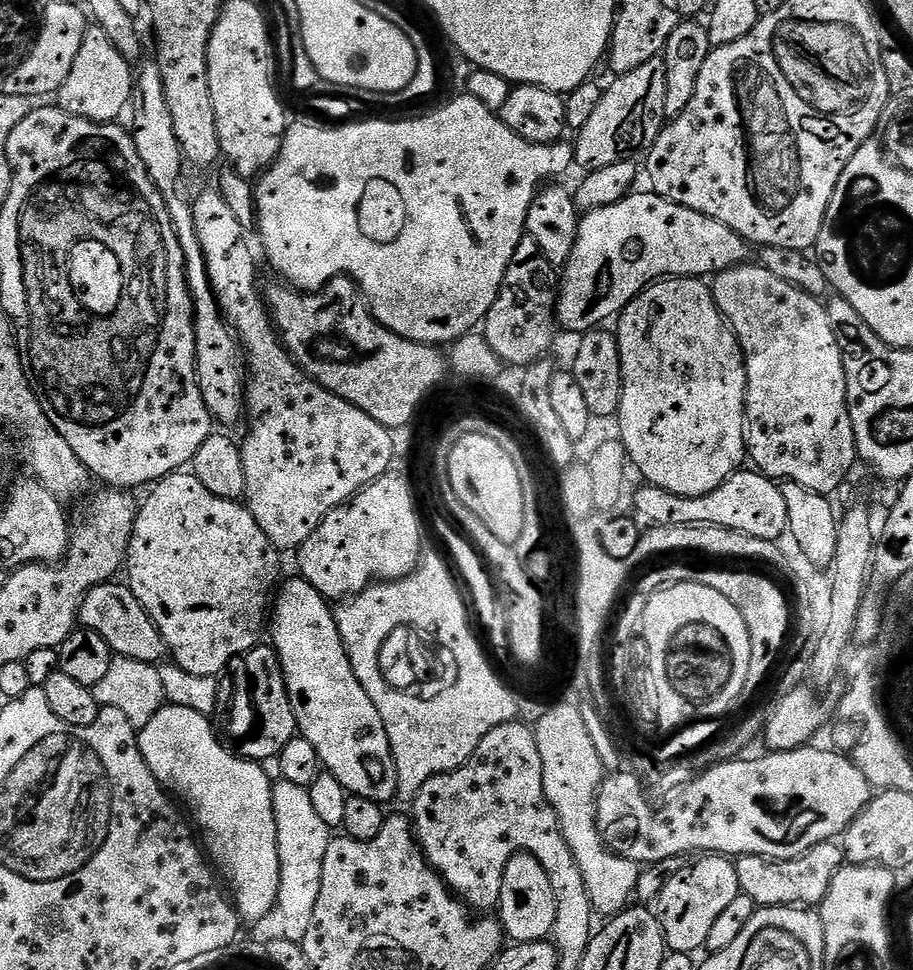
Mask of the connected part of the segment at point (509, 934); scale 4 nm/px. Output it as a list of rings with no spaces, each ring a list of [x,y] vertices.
[[[516,852],[506,862],[506,870],[502,874],[498,919],[504,935],[509,941],[521,944],[535,940],[548,940],[558,924],[556,899],[550,886],[550,878],[538,862],[528,852]]]

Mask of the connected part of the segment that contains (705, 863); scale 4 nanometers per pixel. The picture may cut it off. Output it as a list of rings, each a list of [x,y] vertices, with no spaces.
[[[704,854],[693,860],[696,861],[689,868],[688,865],[681,867],[669,878],[658,897],[658,915],[668,952],[696,954],[701,951],[715,920],[730,907],[734,898],[742,895],[738,870],[729,857]]]

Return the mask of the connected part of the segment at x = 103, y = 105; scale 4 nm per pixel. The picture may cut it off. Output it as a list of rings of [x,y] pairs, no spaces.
[[[92,26],[82,38],[82,50],[78,50],[78,58],[74,58],[74,66],[70,66],[70,74],[66,74],[66,82],[59,90],[58,104],[78,118],[111,124],[119,121],[131,105],[133,87],[133,65],[118,54],[118,46],[106,38],[106,30]]]

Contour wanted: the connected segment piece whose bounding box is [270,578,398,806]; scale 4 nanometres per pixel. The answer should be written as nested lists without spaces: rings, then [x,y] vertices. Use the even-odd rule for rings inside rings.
[[[303,578],[295,579],[288,580],[285,584],[283,581],[275,593],[274,603],[270,608],[270,632],[272,628],[272,640],[270,639],[270,644],[271,647],[276,649],[276,653],[280,659],[280,669],[286,682],[290,706],[296,715],[296,727],[299,735],[303,736],[306,742],[310,742],[310,746],[314,746],[314,750],[318,750],[318,758],[320,759],[323,771],[334,774],[334,778],[338,778],[338,782],[342,782],[344,791],[349,796],[370,798],[376,804],[381,806],[387,805],[387,800],[397,799],[398,793],[396,790],[396,767],[394,766],[392,751],[390,750],[390,738],[386,738],[386,726],[382,726],[382,717],[379,716],[374,702],[370,702],[370,694],[366,694],[366,690],[362,690],[362,682],[358,682],[358,678],[354,674],[354,666],[350,666],[350,658],[346,654],[346,646],[342,642],[342,634],[338,634],[333,605],[324,599],[321,592],[314,590],[314,586],[310,586],[308,580]]]

